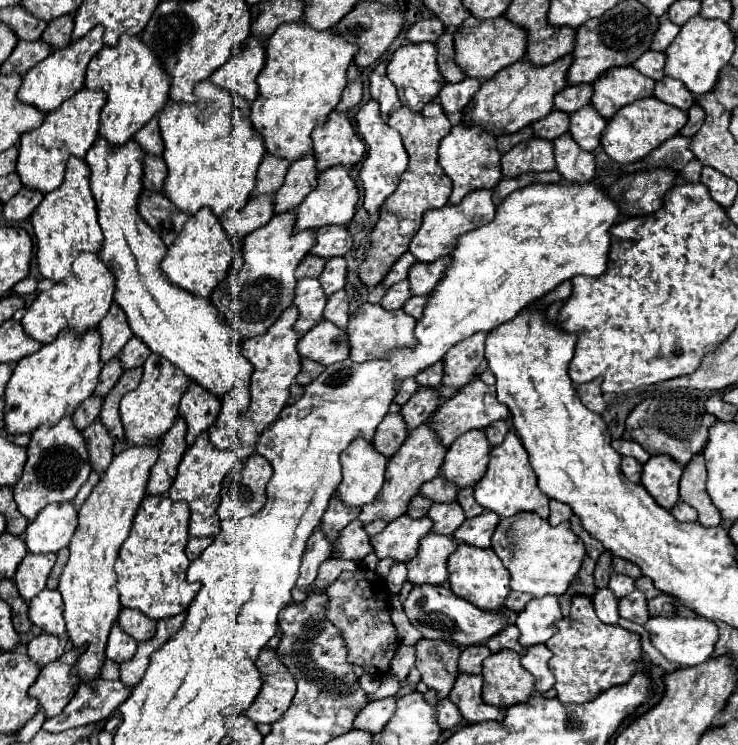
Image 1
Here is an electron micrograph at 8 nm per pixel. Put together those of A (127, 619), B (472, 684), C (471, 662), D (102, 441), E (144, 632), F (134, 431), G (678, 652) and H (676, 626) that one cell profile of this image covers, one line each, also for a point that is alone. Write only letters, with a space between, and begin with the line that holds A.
A E
B
C
D
F
G H

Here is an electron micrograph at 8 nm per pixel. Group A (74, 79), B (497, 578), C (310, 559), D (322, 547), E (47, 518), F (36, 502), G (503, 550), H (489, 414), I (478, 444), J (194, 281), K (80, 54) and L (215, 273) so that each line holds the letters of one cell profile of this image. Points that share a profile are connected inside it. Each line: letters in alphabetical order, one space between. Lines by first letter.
A K
B
C D
E
F
G
H
I
J L

